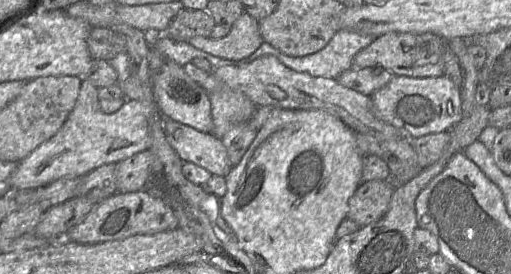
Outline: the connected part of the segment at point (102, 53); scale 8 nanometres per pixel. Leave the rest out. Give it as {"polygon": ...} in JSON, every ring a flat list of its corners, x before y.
{"polygon":[[93,27,87,45,94,60,110,61,117,54,126,51,125,40,109,28]]}

